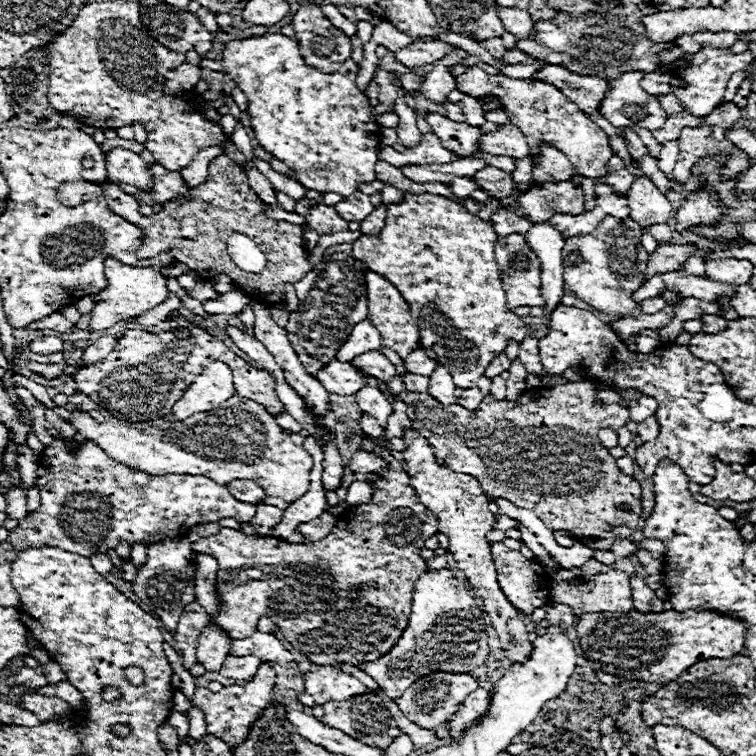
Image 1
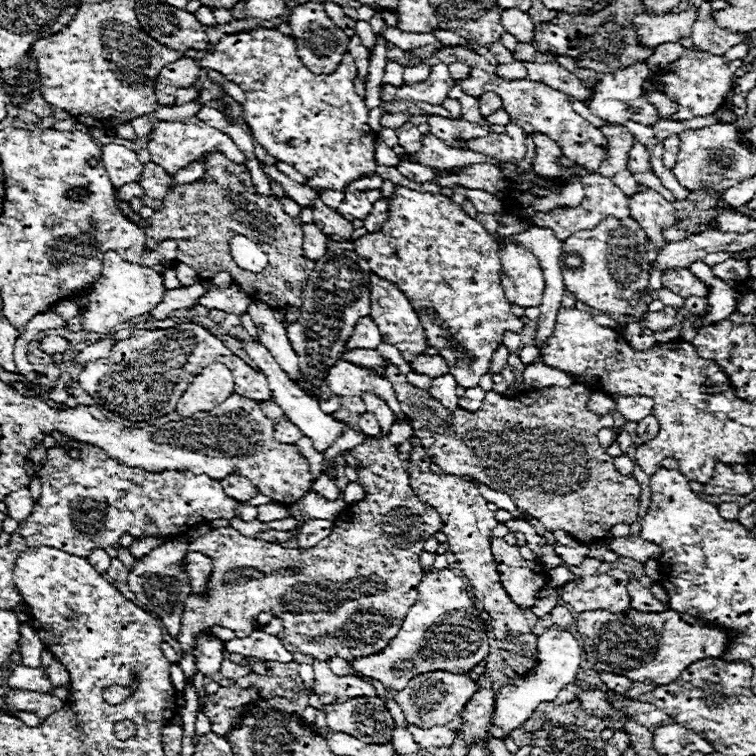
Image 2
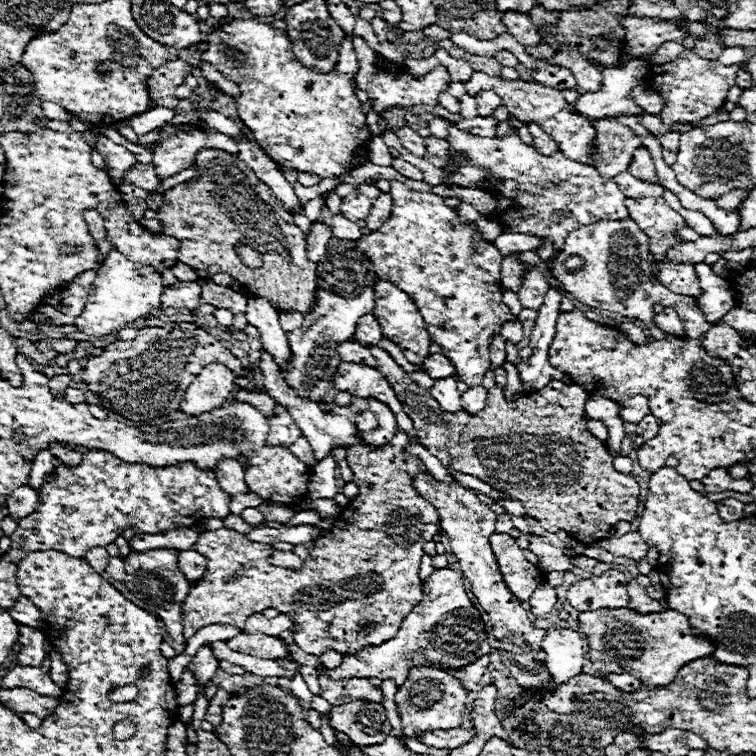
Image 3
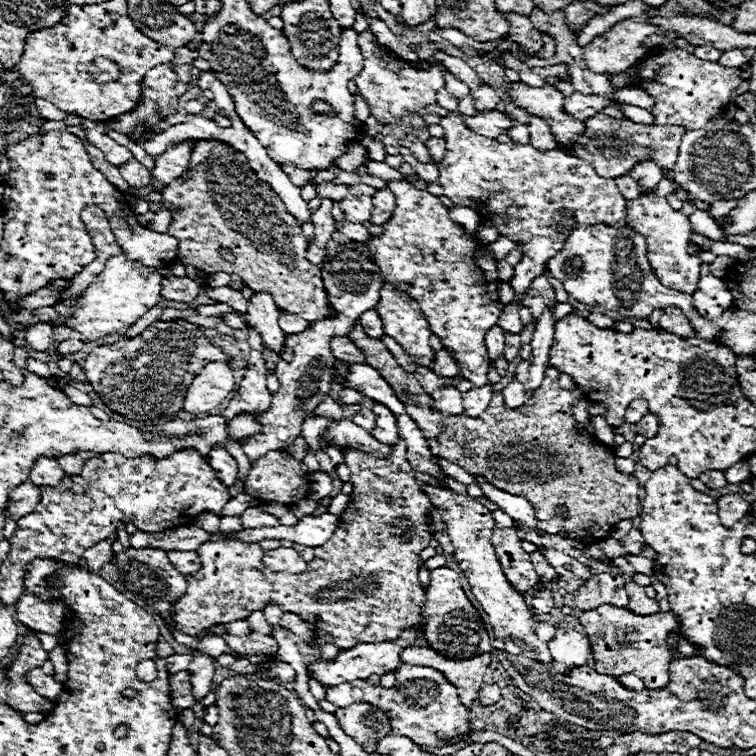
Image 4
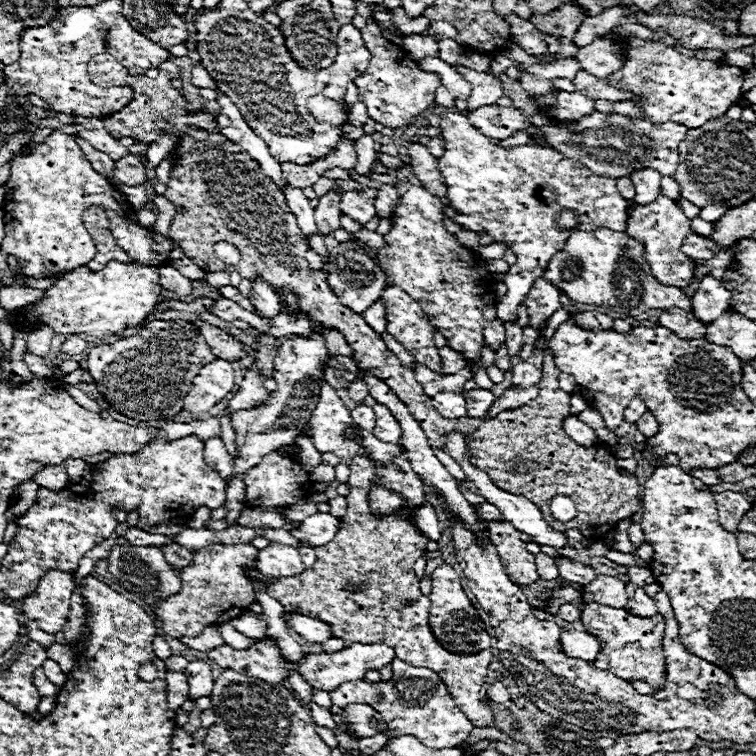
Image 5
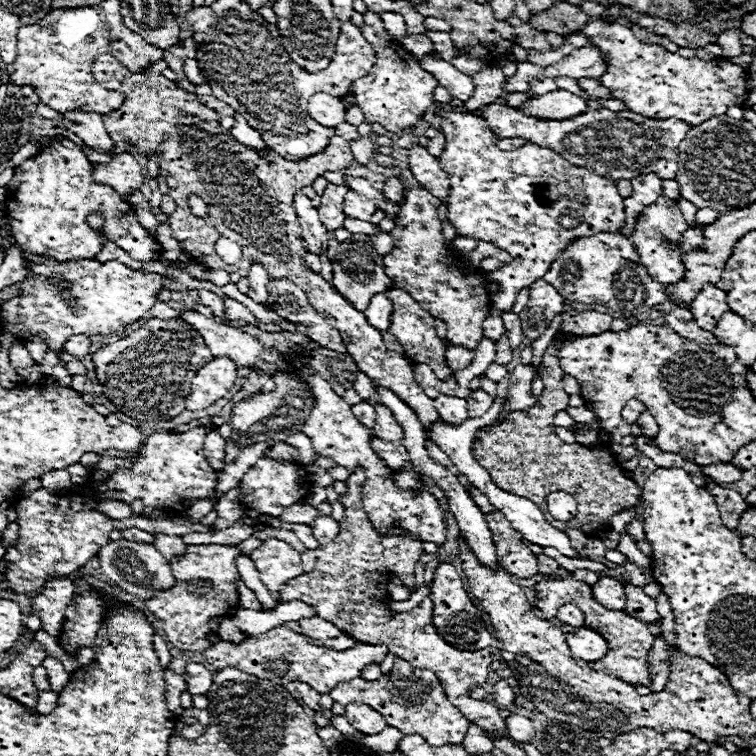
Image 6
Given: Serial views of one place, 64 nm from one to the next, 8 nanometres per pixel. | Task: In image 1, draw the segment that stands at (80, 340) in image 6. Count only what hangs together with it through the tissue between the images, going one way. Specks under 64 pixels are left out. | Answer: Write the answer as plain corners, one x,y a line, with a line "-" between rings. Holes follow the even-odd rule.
36,336
28,344
28,350
42,354
42,356
48,356
48,354
54,354
54,352
62,352
62,344
64,342
60,338
54,338
54,336

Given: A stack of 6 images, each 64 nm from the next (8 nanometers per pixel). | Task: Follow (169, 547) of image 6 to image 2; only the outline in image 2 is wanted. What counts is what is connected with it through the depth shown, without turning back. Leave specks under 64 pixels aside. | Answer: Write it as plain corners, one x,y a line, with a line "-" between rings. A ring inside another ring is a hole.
188,552
188,556
184,558
186,564
186,572
192,580
192,588
196,594
206,592
210,574
212,574
212,560
200,552

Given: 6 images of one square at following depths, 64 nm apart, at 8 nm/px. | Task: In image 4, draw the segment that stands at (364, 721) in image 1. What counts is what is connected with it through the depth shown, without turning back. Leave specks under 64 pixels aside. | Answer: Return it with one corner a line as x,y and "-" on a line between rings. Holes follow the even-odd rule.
356,702
344,708
338,708
334,712
340,728
352,736
358,744
370,742
370,740
382,740
386,734
392,732
390,720
386,714
368,704
368,702

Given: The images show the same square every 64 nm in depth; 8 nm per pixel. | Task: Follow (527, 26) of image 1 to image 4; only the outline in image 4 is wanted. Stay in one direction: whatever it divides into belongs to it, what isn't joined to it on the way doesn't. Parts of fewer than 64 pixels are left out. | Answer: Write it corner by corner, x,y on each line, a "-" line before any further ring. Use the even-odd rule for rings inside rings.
508,12
504,14
504,20
508,20
510,24
510,30
508,30
508,36
520,44
526,52
530,54
536,54
538,50
542,50
542,34
532,26
530,18
528,16
520,16
516,12

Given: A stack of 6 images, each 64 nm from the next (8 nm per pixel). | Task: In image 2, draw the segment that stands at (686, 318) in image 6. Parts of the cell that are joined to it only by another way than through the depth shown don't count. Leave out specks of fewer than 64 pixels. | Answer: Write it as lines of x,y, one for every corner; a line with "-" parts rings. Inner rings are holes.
668,306
662,312
650,312
650,314
646,314
640,322
642,322
644,328
650,328
652,332
658,332
658,330
670,328
674,324
674,320
676,320
676,310

